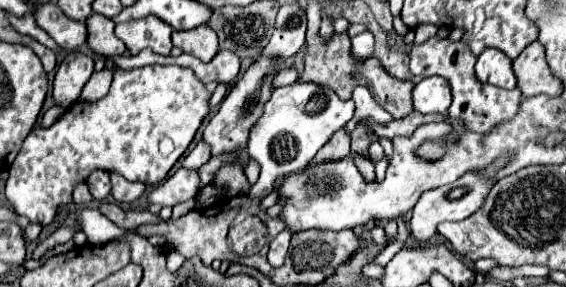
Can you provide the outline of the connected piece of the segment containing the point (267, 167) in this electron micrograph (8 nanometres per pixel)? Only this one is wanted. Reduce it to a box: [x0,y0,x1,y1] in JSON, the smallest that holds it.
[248,82,354,198]

